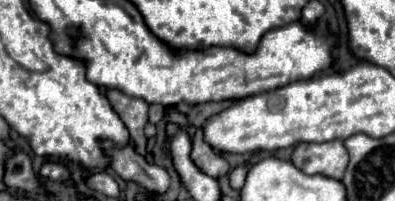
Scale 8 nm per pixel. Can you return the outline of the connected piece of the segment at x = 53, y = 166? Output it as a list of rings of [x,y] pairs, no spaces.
[[[47,162],[43,164],[43,168],[39,170],[39,176],[41,178],[47,178],[47,180],[57,180],[57,182],[65,182],[71,178],[71,172],[65,164],[61,162]]]

